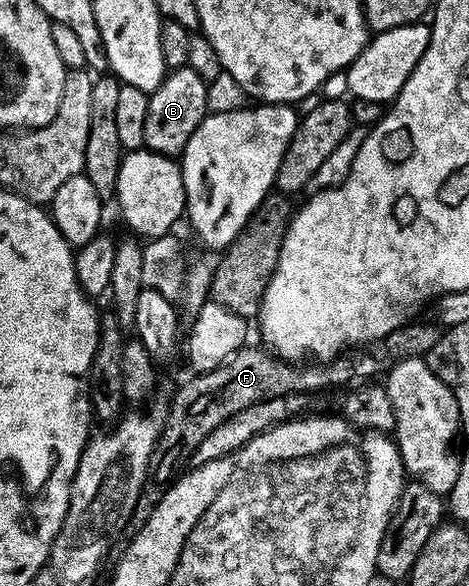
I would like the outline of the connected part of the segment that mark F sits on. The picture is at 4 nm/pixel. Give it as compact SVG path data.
M418 319L399 327L385 339L369 346L369 349L353 348L342 355L325 361L289 361L279 355L273 355L263 346L245 345L232 354L221 367L213 371L202 371L193 374L189 383L184 383L176 391L172 404L167 404L164 425L158 441L152 450L148 462L148 472L142 481L142 489L138 493L138 501L130 513L124 526L123 537L115 539L108 550L106 563L114 569L122 561L122 557L130 549L132 540L150 521L158 501L166 497L178 476L191 464L194 449L204 440L206 433L218 429L226 417L246 409L263 399L273 399L279 395L288 395L292 391L318 393L328 387L351 384L353 377L383 376L403 360L425 358L430 349L438 345L443 335L443 328L435 322Z

